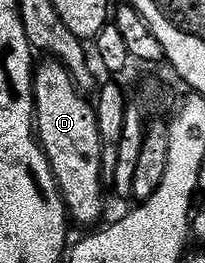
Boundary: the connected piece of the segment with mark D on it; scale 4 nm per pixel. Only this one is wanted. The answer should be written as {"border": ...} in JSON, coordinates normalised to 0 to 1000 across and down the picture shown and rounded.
{"border":[[[244,217],[205,228],[215,240],[166,259],[161,297],[151,304],[151,380],[171,388],[171,430],[161,441],[161,510],[190,532],[190,563],[220,582],[220,597],[249,631],[249,654],[268,677],[268,696],[288,707],[288,741],[307,753],[307,783],[327,791],[327,814],[351,837],[366,833],[385,848],[444,848],[502,802],[502,696],[512,711],[512,669],[502,662],[502,616],[493,612],[493,521],[473,506],[473,445],[463,441],[463,414],[439,373],[420,376],[410,350],[366,327],[366,312],[346,300],[322,262],[312,262],[278,228]]]}

